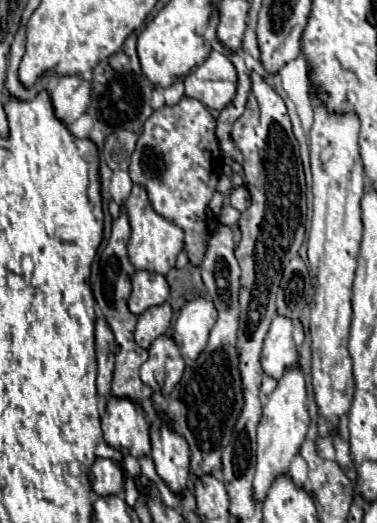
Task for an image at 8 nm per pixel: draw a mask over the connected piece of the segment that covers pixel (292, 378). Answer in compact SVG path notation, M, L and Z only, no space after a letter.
M299 367L287 371L283 379L277 383L277 389L267 397L263 407L263 415L257 427L257 473L253 479L253 501L261 503L271 487L271 483L289 473L289 465L293 457L299 453L301 443L305 441L309 429L309 413L307 413L307 393L305 379Z

